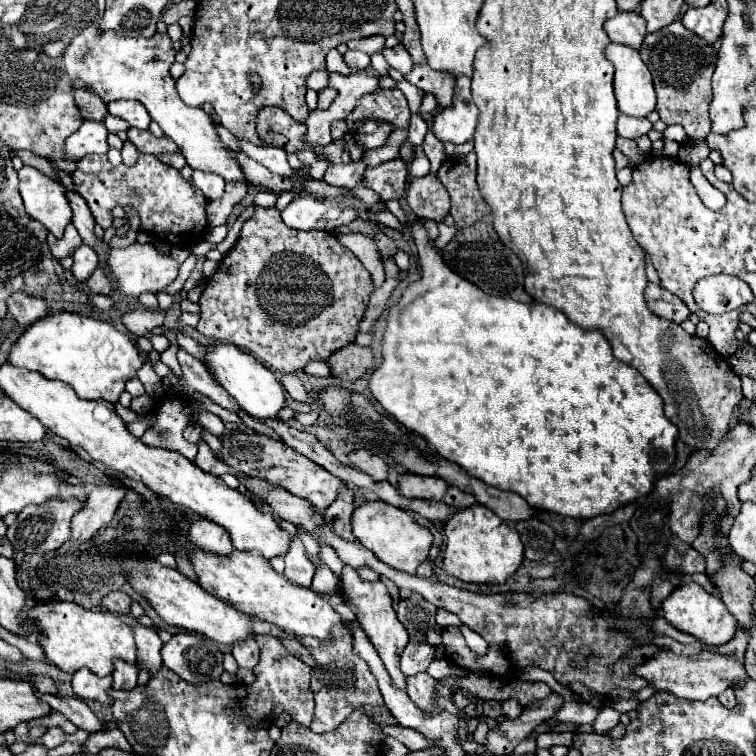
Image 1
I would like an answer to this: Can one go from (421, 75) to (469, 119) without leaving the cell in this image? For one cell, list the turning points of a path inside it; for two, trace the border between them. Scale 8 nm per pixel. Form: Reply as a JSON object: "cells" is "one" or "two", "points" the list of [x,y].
{"cells":"two","points":[[443,109],[446,109],[447,107],[450,107],[452,105],[452,100],[454,99],[456,78]]}

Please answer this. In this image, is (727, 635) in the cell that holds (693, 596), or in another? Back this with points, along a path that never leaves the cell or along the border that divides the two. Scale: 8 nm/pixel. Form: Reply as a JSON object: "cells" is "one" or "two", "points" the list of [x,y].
{"cells":"one","points":[[713,637]]}

